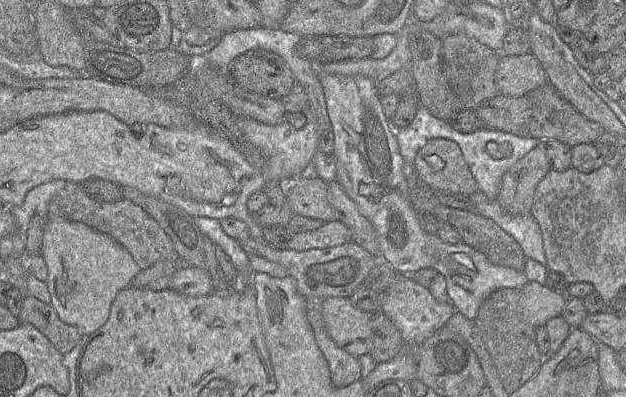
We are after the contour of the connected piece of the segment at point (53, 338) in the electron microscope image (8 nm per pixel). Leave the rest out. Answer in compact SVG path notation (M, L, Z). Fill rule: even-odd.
M30 295L24 297L18 319L20 324L36 327L62 355L70 352L83 337L75 326L61 321L51 305Z

